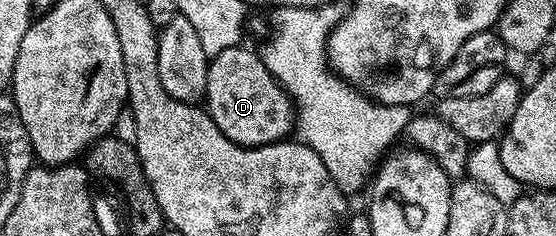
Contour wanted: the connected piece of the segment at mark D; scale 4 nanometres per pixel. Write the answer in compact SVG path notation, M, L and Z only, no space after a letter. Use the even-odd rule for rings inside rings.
M238 45L210 58L207 68L205 103L218 129L231 142L254 147L282 140L291 127L291 115L277 109L282 89L265 67L260 54Z

